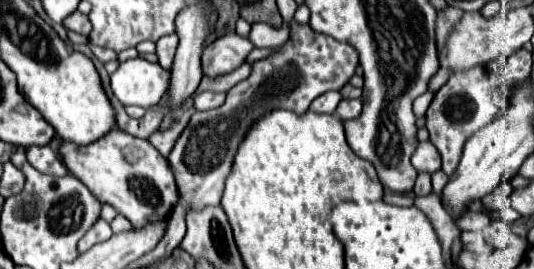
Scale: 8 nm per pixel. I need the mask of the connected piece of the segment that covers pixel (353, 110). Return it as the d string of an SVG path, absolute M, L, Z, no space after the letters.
M341 100L337 106L337 116L341 120L351 120L361 114L361 100Z

